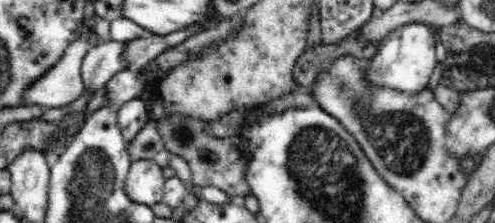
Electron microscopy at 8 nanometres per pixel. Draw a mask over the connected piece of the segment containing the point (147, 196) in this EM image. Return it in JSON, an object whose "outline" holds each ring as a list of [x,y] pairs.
{"outline":[[[151,160],[134,161],[125,179],[125,194],[143,207],[163,201],[162,167]]]}

